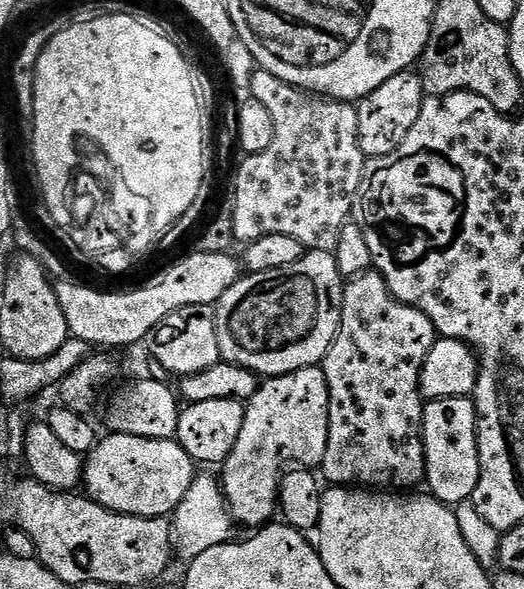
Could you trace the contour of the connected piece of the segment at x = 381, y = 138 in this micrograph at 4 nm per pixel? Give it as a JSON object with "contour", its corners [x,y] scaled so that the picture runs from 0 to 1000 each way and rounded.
{"contour":[[[767,122],[748,127],[718,148],[708,160],[698,160],[683,175],[681,224],[685,250],[702,270],[729,268],[754,253],[781,224],[781,217],[796,204],[807,182],[811,148],[798,124]]]}

